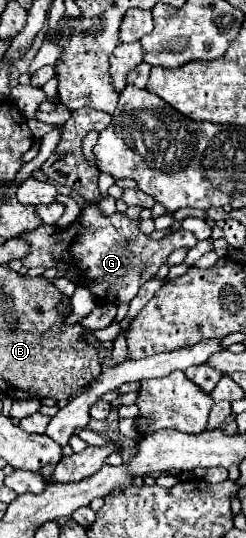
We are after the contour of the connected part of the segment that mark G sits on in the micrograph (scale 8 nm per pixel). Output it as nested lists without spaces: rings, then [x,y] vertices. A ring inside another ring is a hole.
[[[87,205],[81,209],[79,217],[65,229],[57,225],[41,225],[35,231],[21,233],[31,245],[27,257],[21,259],[23,267],[55,267],[57,271],[75,269],[81,271],[77,275],[77,285],[87,287],[97,301],[107,303],[129,303],[141,289],[141,285],[153,279],[159,267],[167,261],[167,257],[181,247],[195,247],[197,239],[191,231],[179,229],[171,237],[163,241],[155,241],[139,229],[141,219],[129,219],[125,213],[117,211],[113,215],[103,215],[97,205]]]

